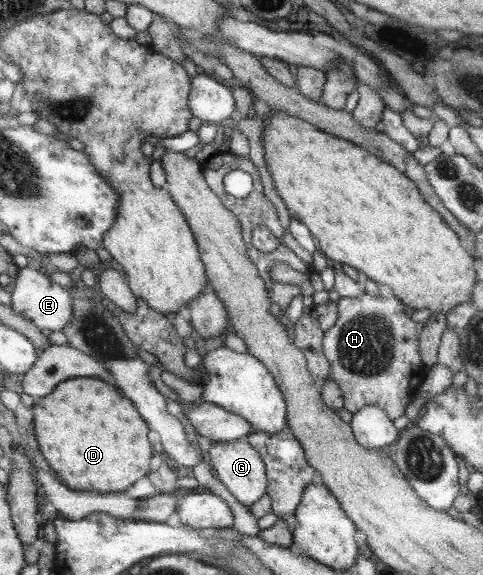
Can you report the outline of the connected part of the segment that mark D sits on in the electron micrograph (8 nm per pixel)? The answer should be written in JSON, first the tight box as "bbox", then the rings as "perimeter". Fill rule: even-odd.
{"bbox":[34,377,152,492],"perimeter":[[[80,377],[62,381],[54,394],[34,406],[35,426],[42,452],[50,464],[60,472],[60,478],[74,490],[96,490],[96,492],[124,492],[136,480],[144,478],[150,470],[152,446],[148,442],[148,426],[136,412],[132,402],[124,396],[116,384],[105,379]]]}

